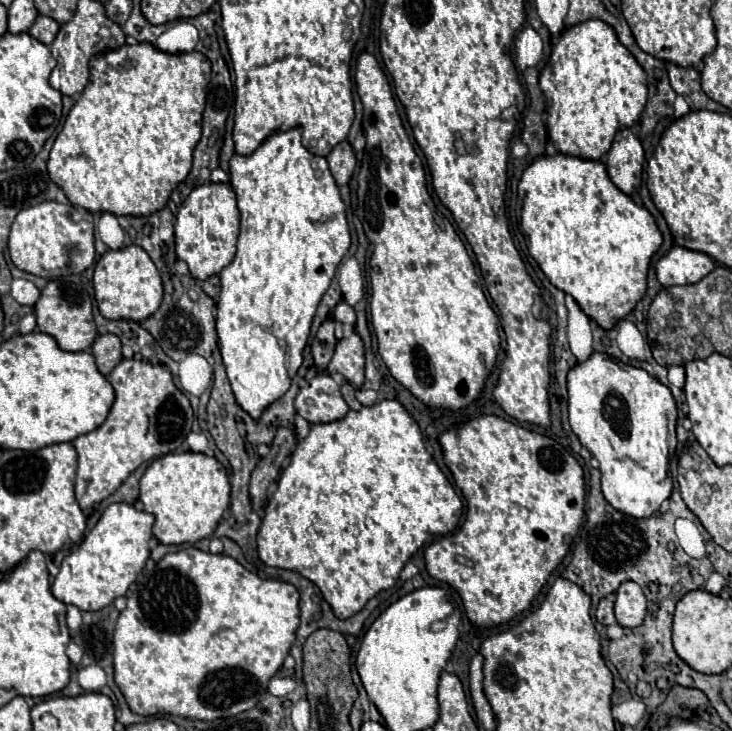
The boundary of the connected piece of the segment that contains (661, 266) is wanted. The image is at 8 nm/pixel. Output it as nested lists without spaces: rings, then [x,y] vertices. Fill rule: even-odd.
[[[674,246],[656,262],[656,276],[662,286],[682,286],[702,280],[714,268],[716,262],[708,254]]]

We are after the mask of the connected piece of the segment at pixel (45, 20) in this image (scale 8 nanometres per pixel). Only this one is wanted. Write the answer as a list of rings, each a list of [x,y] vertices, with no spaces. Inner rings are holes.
[[[40,14],[40,16],[36,18],[36,22],[32,24],[32,28],[30,28],[30,34],[32,34],[36,40],[44,42],[44,44],[52,44],[58,28],[60,28],[60,24],[58,24],[54,18]]]

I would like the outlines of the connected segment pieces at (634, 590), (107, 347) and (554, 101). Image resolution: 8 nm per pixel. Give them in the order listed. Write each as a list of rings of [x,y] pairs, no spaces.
[[[624,582],[616,590],[614,616],[620,626],[640,626],[646,616],[646,596],[636,582]]]
[[[102,334],[92,344],[92,354],[96,358],[96,366],[102,374],[110,374],[112,368],[122,360],[122,344],[116,334]]]
[[[598,18],[564,28],[558,44],[550,52],[548,64],[540,70],[540,90],[544,92],[548,104],[548,134],[558,152],[590,160],[600,160],[610,150],[614,134],[620,128],[630,128],[634,122],[638,122],[648,94],[646,72],[642,70],[638,60],[618,42],[614,28],[606,26],[606,22]]]

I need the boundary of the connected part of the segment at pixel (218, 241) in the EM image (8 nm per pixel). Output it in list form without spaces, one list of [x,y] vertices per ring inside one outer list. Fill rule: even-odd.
[[[202,184],[190,192],[182,202],[176,216],[176,256],[184,260],[190,274],[196,280],[206,280],[212,274],[220,274],[236,254],[236,240],[240,230],[240,212],[236,206],[236,194],[230,184]]]

